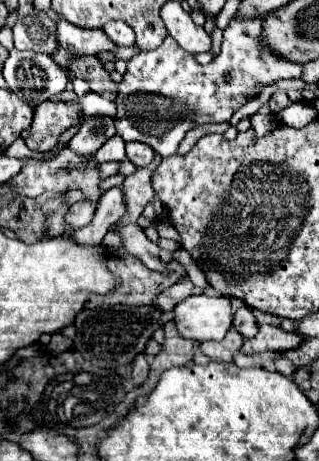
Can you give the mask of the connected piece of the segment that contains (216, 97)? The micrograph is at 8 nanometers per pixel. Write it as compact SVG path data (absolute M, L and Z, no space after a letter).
M263 17L231 19L219 57L209 65L195 63L173 37L153 51L141 51L127 61L127 73L117 93L117 133L129 141L147 143L161 157L177 153L185 133L205 123L227 123L237 109L261 93L261 87L281 79L301 79L303 65L287 61L261 43Z

